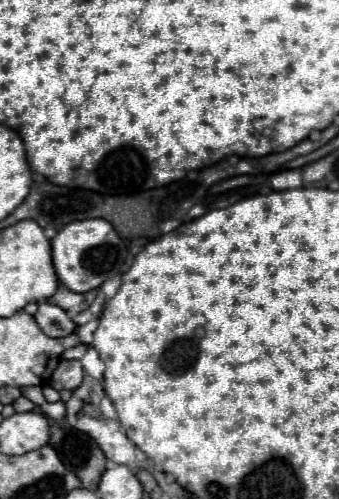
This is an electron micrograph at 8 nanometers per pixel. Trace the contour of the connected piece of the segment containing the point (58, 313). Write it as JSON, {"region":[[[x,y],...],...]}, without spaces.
{"region":[[[40,303],[38,313],[34,317],[36,317],[38,327],[48,337],[68,337],[76,329],[74,321],[66,315],[66,311],[52,303]]]}

